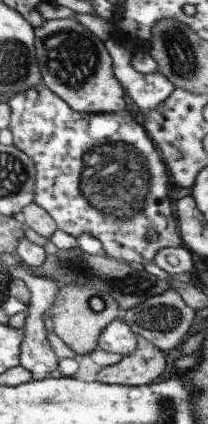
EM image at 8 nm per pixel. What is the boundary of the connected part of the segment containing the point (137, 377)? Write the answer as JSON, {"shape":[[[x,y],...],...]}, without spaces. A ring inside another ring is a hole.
{"shape":[[[137,333],[134,336],[136,345],[133,351],[122,356],[118,363],[102,367],[96,381],[106,385],[147,385],[152,384],[152,379],[156,379],[166,369],[162,350]]]}

